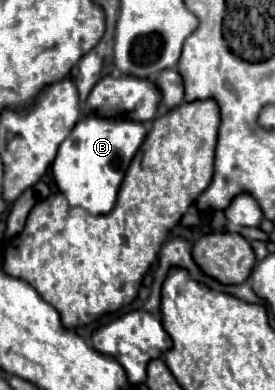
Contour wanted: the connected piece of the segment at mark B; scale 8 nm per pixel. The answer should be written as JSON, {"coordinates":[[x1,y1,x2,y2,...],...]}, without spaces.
{"coordinates":[[85,116,77,122,71,134,63,140,53,160,51,172,59,192,65,194,69,206,81,206,89,214,107,214,117,200,125,170,145,140,145,126,131,118,101,118]]}

